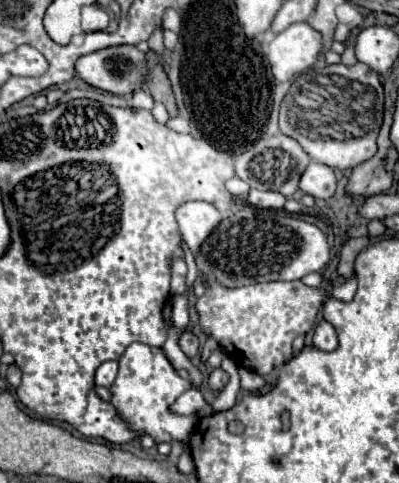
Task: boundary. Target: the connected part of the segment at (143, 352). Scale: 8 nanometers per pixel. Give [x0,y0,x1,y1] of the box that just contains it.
[110,343,196,449]

